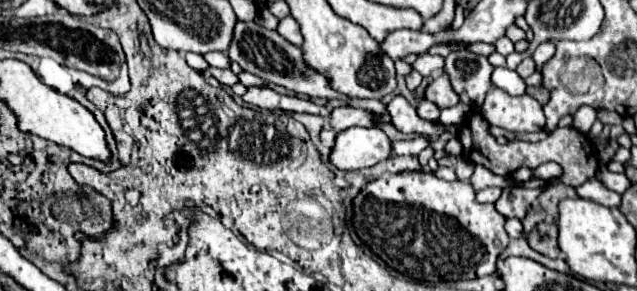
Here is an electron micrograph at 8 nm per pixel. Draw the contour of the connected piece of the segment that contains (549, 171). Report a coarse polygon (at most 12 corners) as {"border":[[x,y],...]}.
{"border":[[544,163],[534,169],[532,179],[560,177],[556,163]]}

